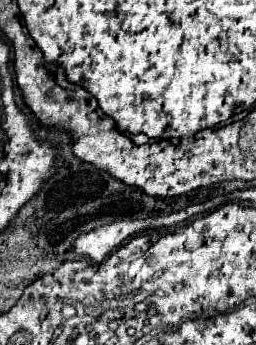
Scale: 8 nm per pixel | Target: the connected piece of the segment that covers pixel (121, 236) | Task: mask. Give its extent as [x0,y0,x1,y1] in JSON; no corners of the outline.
[74,220,152,262]

